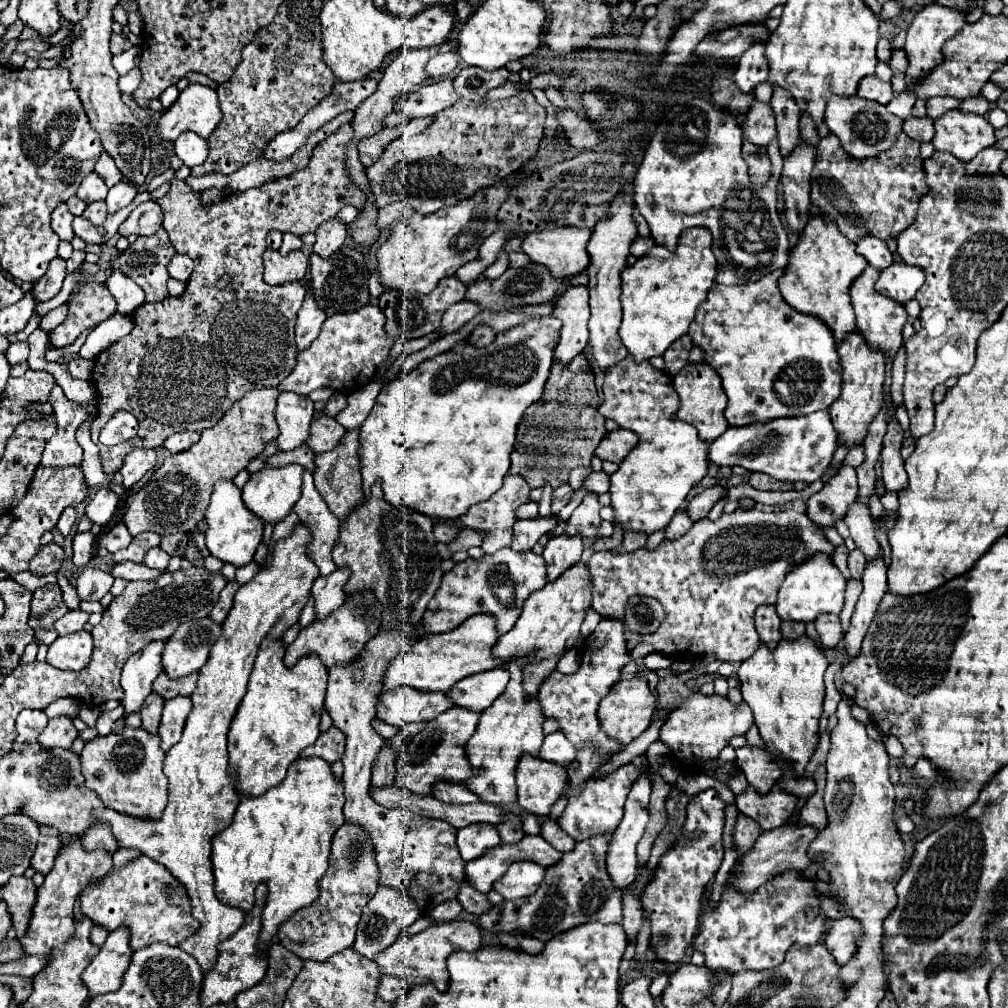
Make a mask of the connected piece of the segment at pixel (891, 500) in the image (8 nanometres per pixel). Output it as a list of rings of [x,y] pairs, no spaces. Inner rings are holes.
[[[887,491],[881,498],[884,509],[890,514],[894,515],[897,513],[899,508],[898,496],[896,493]]]

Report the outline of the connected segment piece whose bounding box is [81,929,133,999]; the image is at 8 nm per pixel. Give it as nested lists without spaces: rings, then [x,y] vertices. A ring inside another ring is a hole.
[[[115,929],[115,933],[109,933],[105,945],[81,975],[81,981],[89,991],[89,999],[103,993],[113,993],[121,987],[131,955],[129,929]]]

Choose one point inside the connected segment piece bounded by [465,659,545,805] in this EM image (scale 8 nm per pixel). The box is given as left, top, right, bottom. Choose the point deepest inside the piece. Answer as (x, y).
(510, 728)

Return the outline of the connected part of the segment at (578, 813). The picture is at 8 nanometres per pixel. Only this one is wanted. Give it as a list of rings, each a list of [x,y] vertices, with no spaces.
[[[623,765],[613,775],[605,777],[605,779],[589,779],[585,783],[583,793],[569,791],[567,809],[559,819],[561,829],[565,833],[573,835],[577,841],[585,841],[589,837],[613,833],[613,829],[619,825],[619,821],[623,817],[623,805],[625,805],[625,799],[629,795],[629,789],[631,789],[633,781],[637,781],[639,775],[641,775],[639,769],[631,769],[631,765]]]

